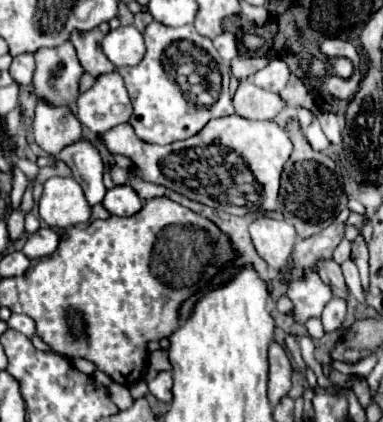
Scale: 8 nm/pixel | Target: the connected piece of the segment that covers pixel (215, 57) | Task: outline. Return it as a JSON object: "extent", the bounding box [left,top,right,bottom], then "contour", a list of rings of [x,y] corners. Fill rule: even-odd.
{"extent":[118,22,234,144],"contour":[[[152,22],[144,30],[144,40],[146,40],[146,56],[144,56],[144,60],[134,68],[126,66],[126,68],[118,70],[122,74],[122,78],[124,78],[124,82],[126,82],[126,88],[128,88],[132,106],[134,106],[134,112],[132,112],[128,122],[132,124],[136,136],[142,142],[148,142],[148,144],[172,144],[176,140],[186,140],[186,138],[198,134],[212,118],[234,114],[234,106],[232,106],[232,100],[230,100],[230,94],[228,94],[230,64],[220,58],[220,54],[216,52],[210,38],[200,36],[192,24],[180,26],[180,28],[170,28],[170,26],[164,26],[160,22]],[[206,54],[210,56],[210,60],[208,60],[210,66],[208,68],[216,68],[222,74],[222,86],[220,86],[218,100],[214,104],[198,108],[196,104],[190,104],[184,98],[178,82],[174,78],[174,70],[170,70],[170,68],[176,68],[174,64],[180,62],[180,60],[192,60],[192,62],[196,62],[198,58],[202,60]]]}

